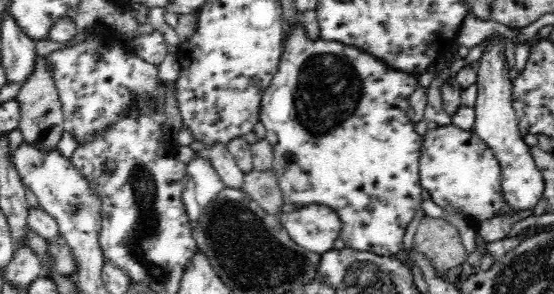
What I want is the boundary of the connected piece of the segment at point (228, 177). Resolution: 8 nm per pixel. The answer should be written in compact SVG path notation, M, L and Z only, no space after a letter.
M216 145L213 149L207 149L201 153L205 158L209 158L215 168L221 183L226 188L235 190L245 189L245 175L236 164L233 155L229 153L225 145Z

